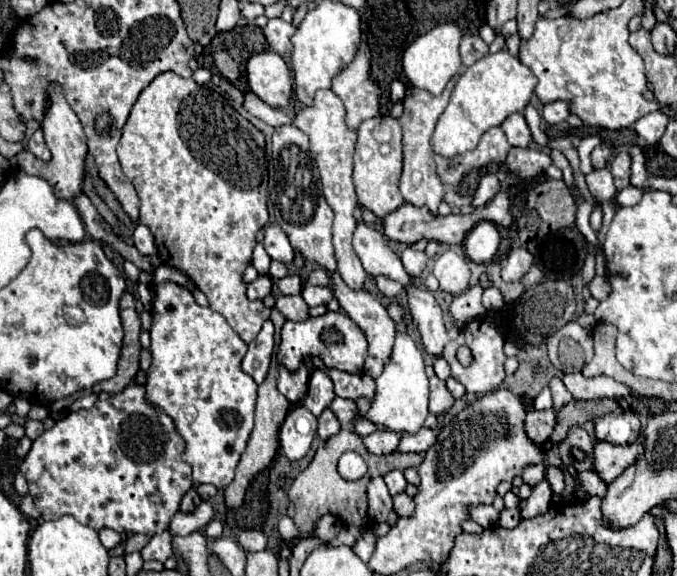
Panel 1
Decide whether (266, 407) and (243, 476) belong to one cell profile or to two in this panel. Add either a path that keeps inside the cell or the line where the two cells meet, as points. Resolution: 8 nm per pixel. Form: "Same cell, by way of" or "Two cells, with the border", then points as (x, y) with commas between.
Same cell, by way of (270, 443)

